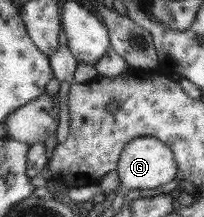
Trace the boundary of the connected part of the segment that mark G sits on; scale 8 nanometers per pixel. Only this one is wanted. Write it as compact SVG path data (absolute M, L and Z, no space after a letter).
M139 137L128 140L117 160L115 172L121 186L127 190L140 190L144 194L154 193L172 186L176 182L176 166L170 148L153 137Z

